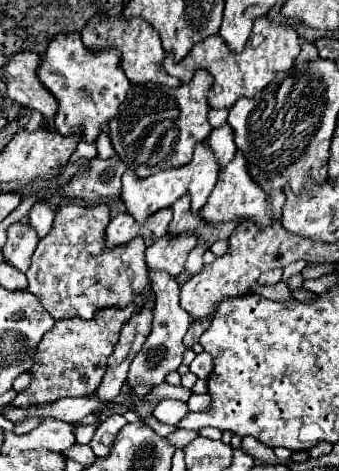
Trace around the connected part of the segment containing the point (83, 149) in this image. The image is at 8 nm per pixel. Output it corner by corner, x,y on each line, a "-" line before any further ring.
80,141
78,143
78,147
76,147
76,151
72,153
72,157
70,157
70,161
78,161
80,157
86,157
86,159
92,159
92,157
96,157
96,145
92,143
84,143
84,141

